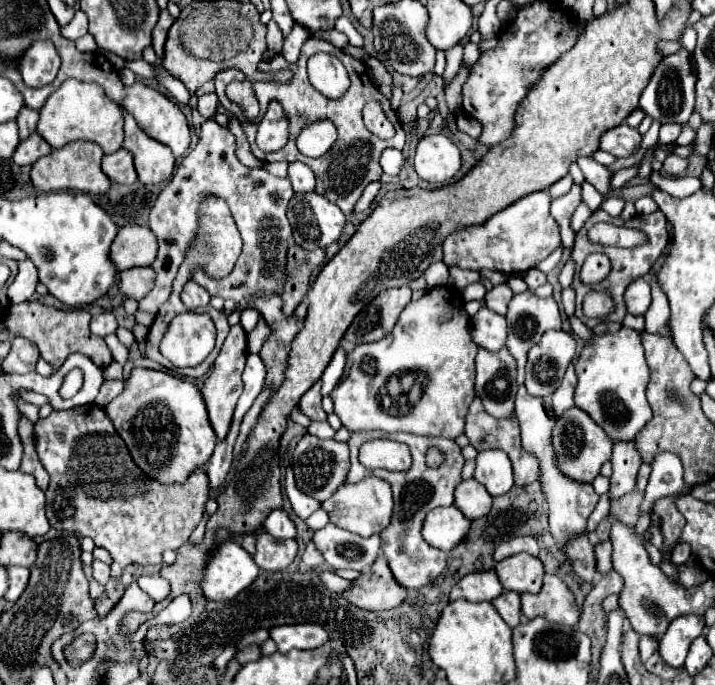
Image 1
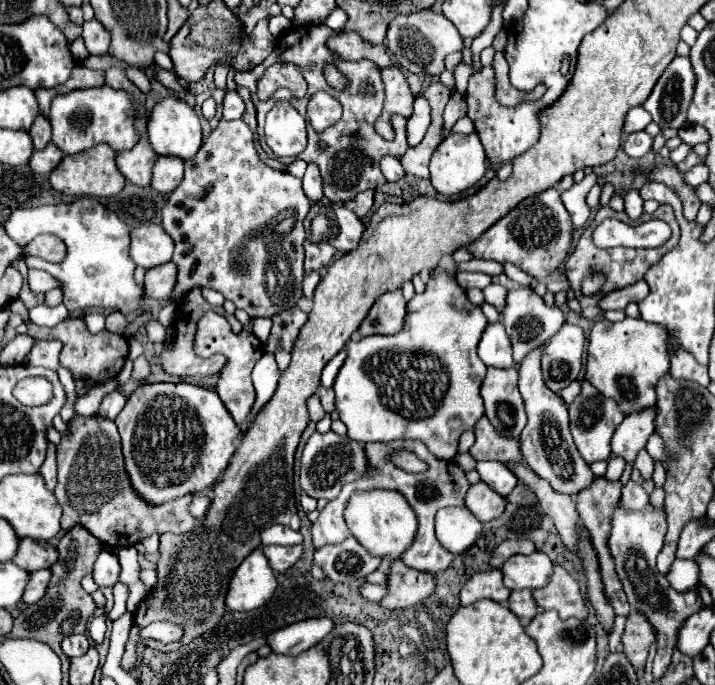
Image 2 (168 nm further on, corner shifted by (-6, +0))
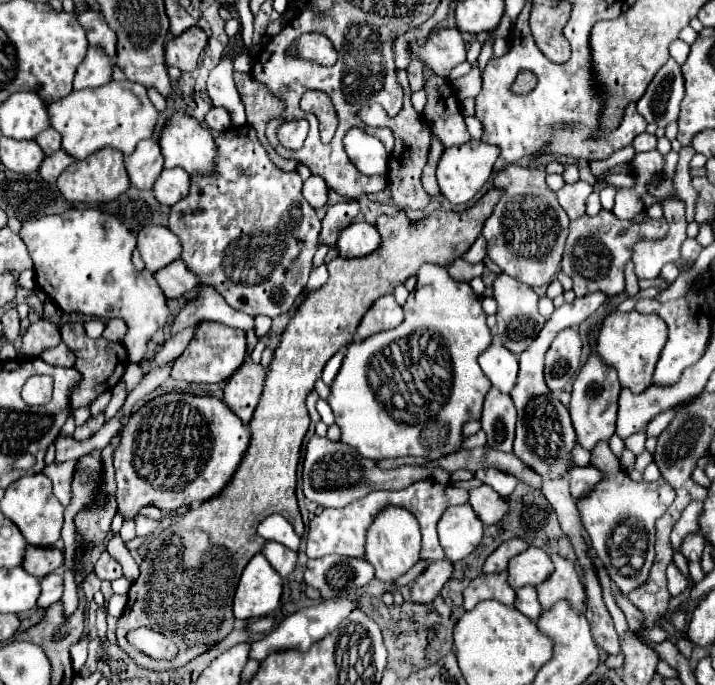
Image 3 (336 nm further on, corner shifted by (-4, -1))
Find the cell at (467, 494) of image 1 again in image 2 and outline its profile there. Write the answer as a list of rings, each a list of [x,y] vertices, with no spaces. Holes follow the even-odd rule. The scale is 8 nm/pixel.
[[[484,481],[470,485],[468,493],[466,493],[466,507],[482,521],[492,521],[496,517],[500,517],[506,509],[506,499],[502,495],[498,495],[496,491],[492,491]]]

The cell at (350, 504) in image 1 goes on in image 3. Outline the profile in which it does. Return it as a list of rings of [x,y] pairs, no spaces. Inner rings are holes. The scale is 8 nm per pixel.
[[[384,506],[374,522],[366,530],[366,560],[374,566],[376,578],[380,580],[396,580],[404,572],[408,572],[420,560],[420,528],[418,520],[400,506]]]

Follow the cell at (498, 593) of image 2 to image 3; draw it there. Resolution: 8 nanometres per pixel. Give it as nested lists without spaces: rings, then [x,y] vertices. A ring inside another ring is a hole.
[[[506,572],[480,574],[478,578],[474,578],[464,590],[464,610],[472,610],[482,600],[498,600],[506,606],[512,606],[516,594],[508,586],[506,578],[508,578]]]

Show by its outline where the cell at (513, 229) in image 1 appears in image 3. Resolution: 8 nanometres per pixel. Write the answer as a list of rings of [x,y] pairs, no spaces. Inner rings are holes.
[[[518,164],[500,170],[494,176],[494,186],[502,188],[504,196],[496,204],[494,214],[484,222],[482,230],[482,236],[488,242],[488,258],[506,274],[528,286],[548,284],[556,276],[570,224],[564,208],[558,204],[556,192],[548,188],[544,176],[546,174],[538,168],[524,168]]]

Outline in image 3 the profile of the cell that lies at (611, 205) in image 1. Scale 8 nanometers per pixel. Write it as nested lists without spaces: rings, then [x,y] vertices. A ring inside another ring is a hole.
[[[604,186],[604,188],[600,190],[602,208],[606,208],[606,210],[612,210],[612,206],[614,206],[614,194],[616,194],[616,188],[614,188],[614,186]]]

